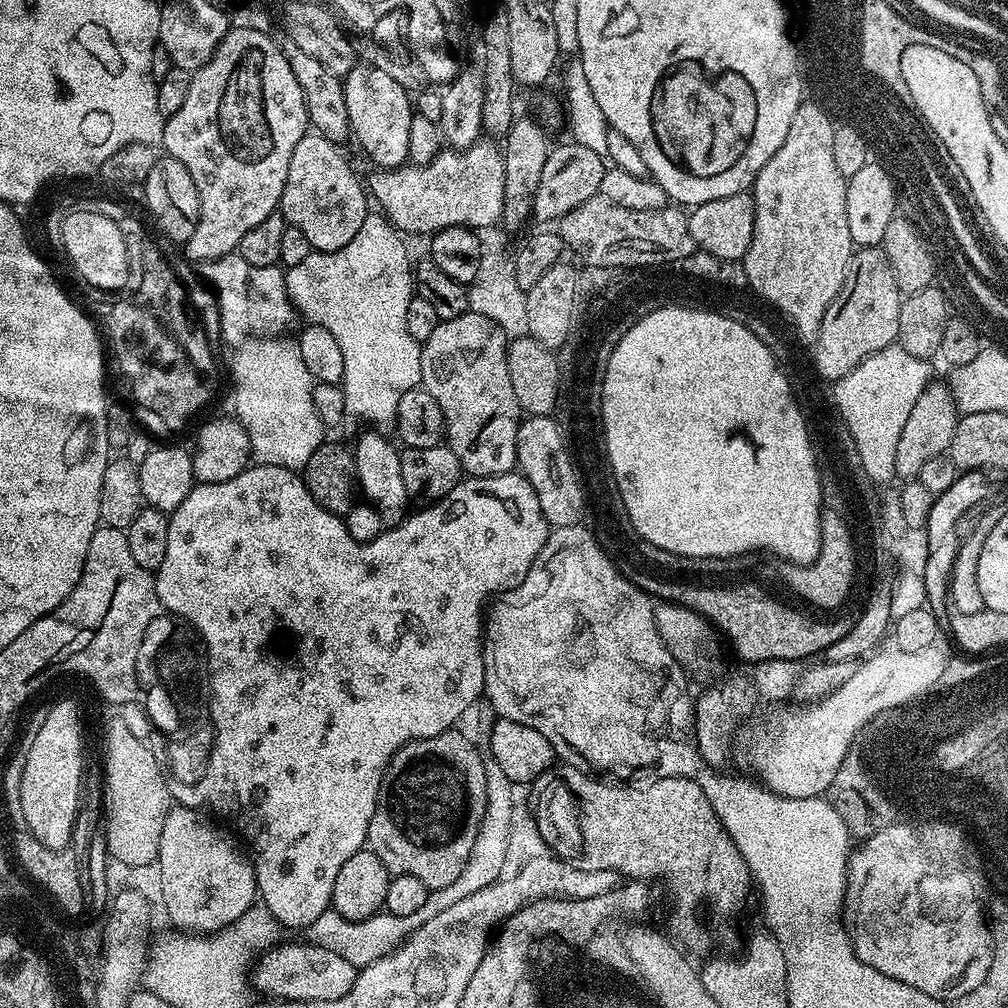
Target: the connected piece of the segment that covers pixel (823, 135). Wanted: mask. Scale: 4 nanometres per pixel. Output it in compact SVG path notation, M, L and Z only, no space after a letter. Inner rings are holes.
M801 102L798 110L794 114L794 122L790 122L790 130L786 133L786 142L782 142L782 146L778 146L778 154L774 154L774 158L770 158L770 162L766 162L766 166L762 166L762 170L756 175L756 181L753 182L750 189L752 193L752 201L754 202L754 238L750 242L750 250L744 255L743 266L748 276L747 287L756 291L764 300L769 300L782 315L788 316L790 323L796 327L796 332L802 339L808 342L815 342L818 338L818 330L822 330L822 314L826 314L826 306L830 306L830 302L834 302L834 298L838 294L838 290L842 286L842 282L846 278L846 270L848 263L854 251L854 245L850 238L850 226L846 226L846 190L848 182L846 177L838 170L838 166L834 166L834 132L832 123L824 120L824 116L820 116L820 112L816 112L816 105L813 102Z

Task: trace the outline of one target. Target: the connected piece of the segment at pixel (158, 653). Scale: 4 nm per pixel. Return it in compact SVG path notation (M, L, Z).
M159 600L156 612L140 634L135 664L132 668L133 681L140 687L137 703L144 707L146 715L160 732L175 738L180 732L194 734L200 725L212 728L213 691L209 674L207 636L188 620L169 612Z

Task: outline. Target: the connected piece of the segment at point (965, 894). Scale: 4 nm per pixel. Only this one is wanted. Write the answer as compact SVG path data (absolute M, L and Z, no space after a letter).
M954 823L951 827L928 825L928 827L919 827L918 830L892 828L891 831L877 836L876 840L872 840L868 844L868 847L863 848L855 860L852 860L851 887L844 891L844 911L842 913L843 919L846 921L848 937L852 940L852 948L856 951L856 957L866 966L878 970L878 974L886 974L886 978L894 978L906 986L914 986L914 990L922 990L922 994L930 994L945 1002L959 1000L963 995L972 996L975 988L983 989L990 976L988 971L992 968L994 936L990 931L989 923L980 923L980 875L985 872L985 869L980 864L982 860L977 849L973 848L968 845L968 840L964 837L959 823Z

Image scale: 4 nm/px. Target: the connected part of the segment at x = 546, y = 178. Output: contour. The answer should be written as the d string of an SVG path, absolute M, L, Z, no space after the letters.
M575 142L560 144L549 151L546 166L542 166L542 174L538 178L538 190L532 199L531 219L559 221L582 202L594 198L602 186L602 178L606 171L606 160L603 155L595 153L587 146Z

